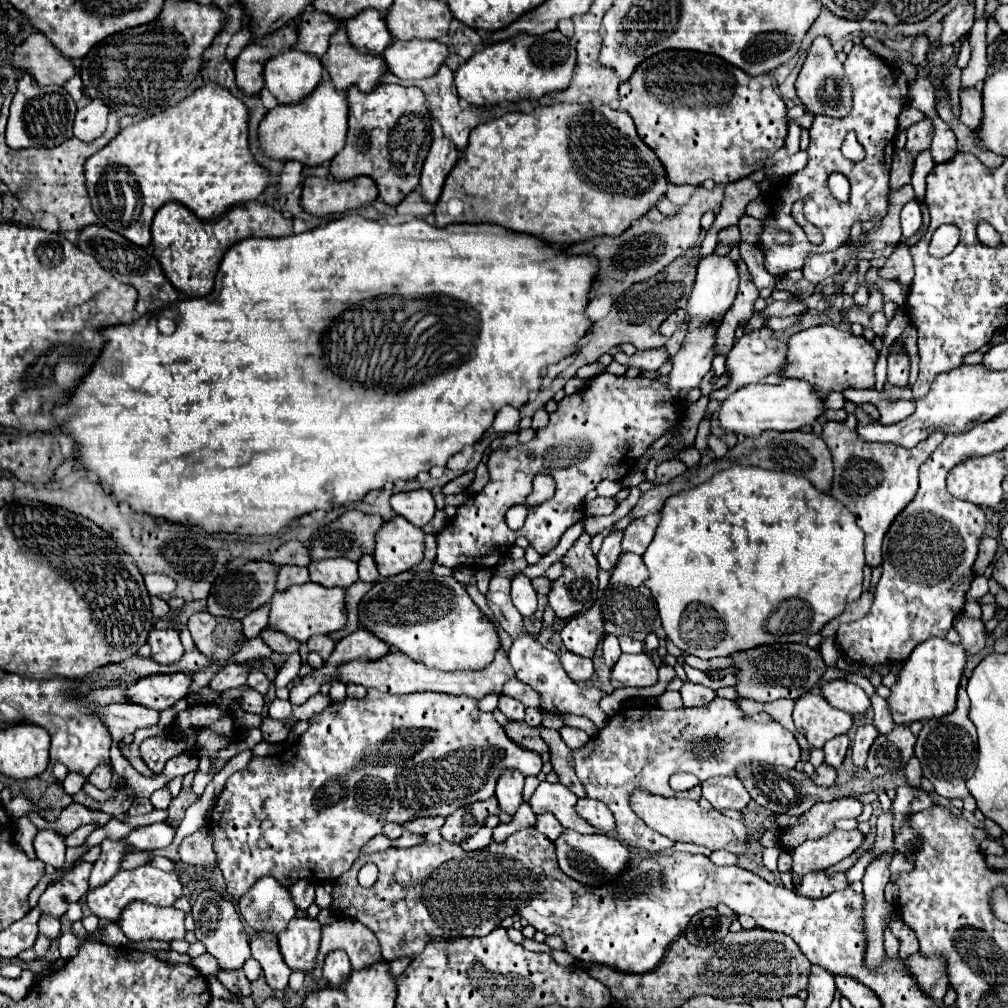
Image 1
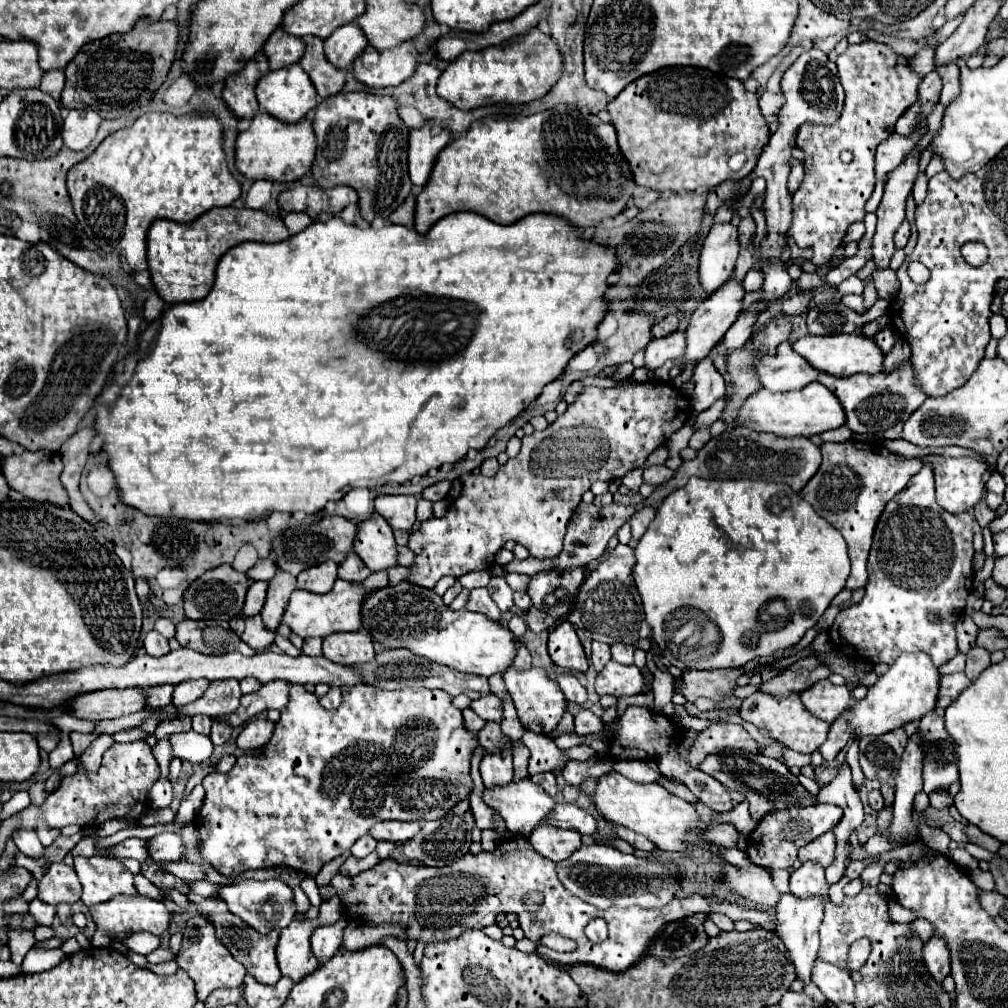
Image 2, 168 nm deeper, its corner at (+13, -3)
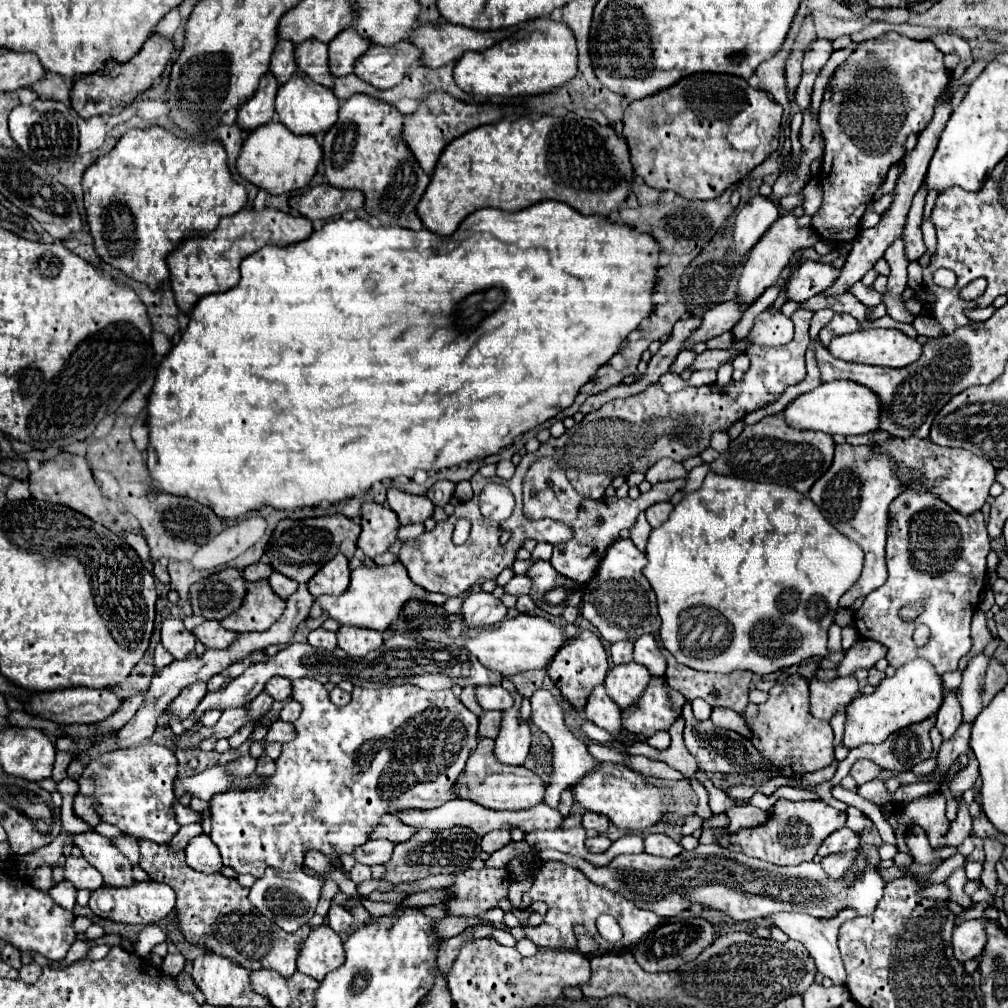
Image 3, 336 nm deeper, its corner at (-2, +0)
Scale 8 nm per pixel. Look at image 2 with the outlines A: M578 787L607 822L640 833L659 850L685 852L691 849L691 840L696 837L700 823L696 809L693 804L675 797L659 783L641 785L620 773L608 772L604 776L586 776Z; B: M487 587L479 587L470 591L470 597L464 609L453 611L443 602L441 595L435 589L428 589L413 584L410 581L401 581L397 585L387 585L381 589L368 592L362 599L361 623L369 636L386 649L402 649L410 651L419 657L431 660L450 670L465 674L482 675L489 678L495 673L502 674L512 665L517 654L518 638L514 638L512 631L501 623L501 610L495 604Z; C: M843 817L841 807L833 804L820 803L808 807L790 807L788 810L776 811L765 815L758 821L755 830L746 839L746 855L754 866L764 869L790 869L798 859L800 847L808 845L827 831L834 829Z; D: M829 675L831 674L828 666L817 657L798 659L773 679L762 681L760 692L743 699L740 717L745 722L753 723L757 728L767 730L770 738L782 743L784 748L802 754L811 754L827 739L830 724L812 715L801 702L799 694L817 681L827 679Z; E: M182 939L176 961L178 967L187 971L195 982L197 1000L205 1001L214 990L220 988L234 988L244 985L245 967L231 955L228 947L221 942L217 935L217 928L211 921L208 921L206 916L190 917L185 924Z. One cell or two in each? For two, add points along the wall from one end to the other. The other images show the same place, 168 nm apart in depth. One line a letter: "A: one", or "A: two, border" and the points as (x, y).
A: two, border (601, 776), (596, 782), (593, 794), (594, 803)
B: two, border (464, 608), (480, 612), (491, 620), (500, 622)
C: one
D: two, border (760, 692), (777, 698), (791, 693), (798, 694)
E: one

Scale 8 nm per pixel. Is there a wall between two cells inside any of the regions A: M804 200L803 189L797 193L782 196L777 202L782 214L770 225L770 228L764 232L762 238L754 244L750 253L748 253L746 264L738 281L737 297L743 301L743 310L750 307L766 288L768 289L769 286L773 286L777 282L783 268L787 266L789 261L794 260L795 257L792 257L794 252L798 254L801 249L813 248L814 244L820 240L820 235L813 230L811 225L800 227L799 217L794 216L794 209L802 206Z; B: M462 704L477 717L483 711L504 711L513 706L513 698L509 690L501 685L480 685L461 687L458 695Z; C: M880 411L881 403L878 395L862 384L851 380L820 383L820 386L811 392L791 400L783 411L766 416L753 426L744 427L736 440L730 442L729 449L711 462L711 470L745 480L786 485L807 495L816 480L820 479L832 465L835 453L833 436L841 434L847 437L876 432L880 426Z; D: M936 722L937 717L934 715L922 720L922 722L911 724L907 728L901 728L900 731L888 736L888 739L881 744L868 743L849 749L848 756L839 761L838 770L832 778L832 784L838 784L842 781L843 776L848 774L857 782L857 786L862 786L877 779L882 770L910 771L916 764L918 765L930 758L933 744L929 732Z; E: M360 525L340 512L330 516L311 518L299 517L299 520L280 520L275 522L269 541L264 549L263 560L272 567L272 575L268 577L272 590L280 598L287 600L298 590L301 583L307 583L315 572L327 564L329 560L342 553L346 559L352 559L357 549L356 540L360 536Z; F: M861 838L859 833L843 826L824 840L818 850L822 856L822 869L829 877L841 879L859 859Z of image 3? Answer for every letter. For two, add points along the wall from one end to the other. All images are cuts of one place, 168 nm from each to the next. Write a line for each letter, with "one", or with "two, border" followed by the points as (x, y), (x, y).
A: one
B: two, border (475, 687), (474, 697), (483, 710)
C: two, border (783, 411), (784, 420), (792, 427), (823, 431), (832, 436)
D: two, border (883, 769), (871, 759), (860, 758), (851, 766), (849, 773)
E: two, border (273, 571), (279, 571), (300, 583)
F: two, border (859, 849), (830, 853), (822, 857)

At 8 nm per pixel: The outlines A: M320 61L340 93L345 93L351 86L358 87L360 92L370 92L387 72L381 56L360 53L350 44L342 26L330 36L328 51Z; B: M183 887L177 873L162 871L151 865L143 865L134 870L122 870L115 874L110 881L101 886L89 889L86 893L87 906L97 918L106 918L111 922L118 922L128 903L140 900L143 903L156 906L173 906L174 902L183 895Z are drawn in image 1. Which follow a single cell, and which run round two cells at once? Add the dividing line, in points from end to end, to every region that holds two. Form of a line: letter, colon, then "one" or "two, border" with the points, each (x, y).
A: one
B: one

